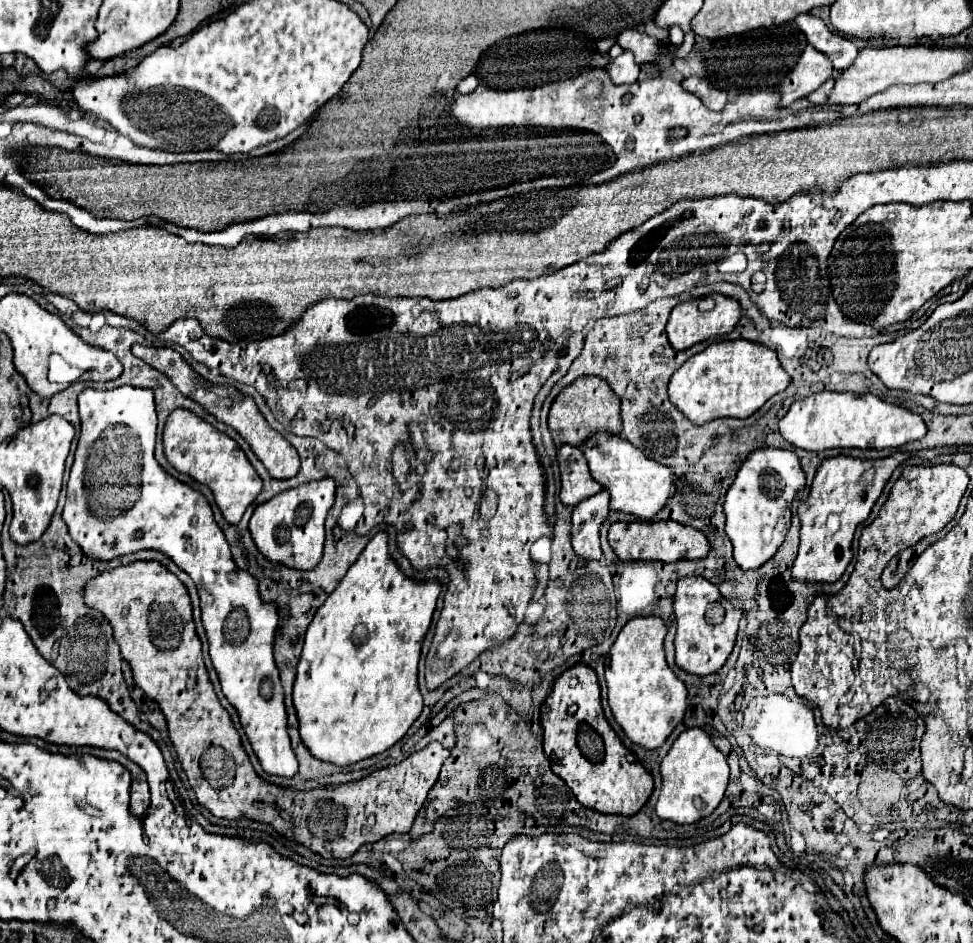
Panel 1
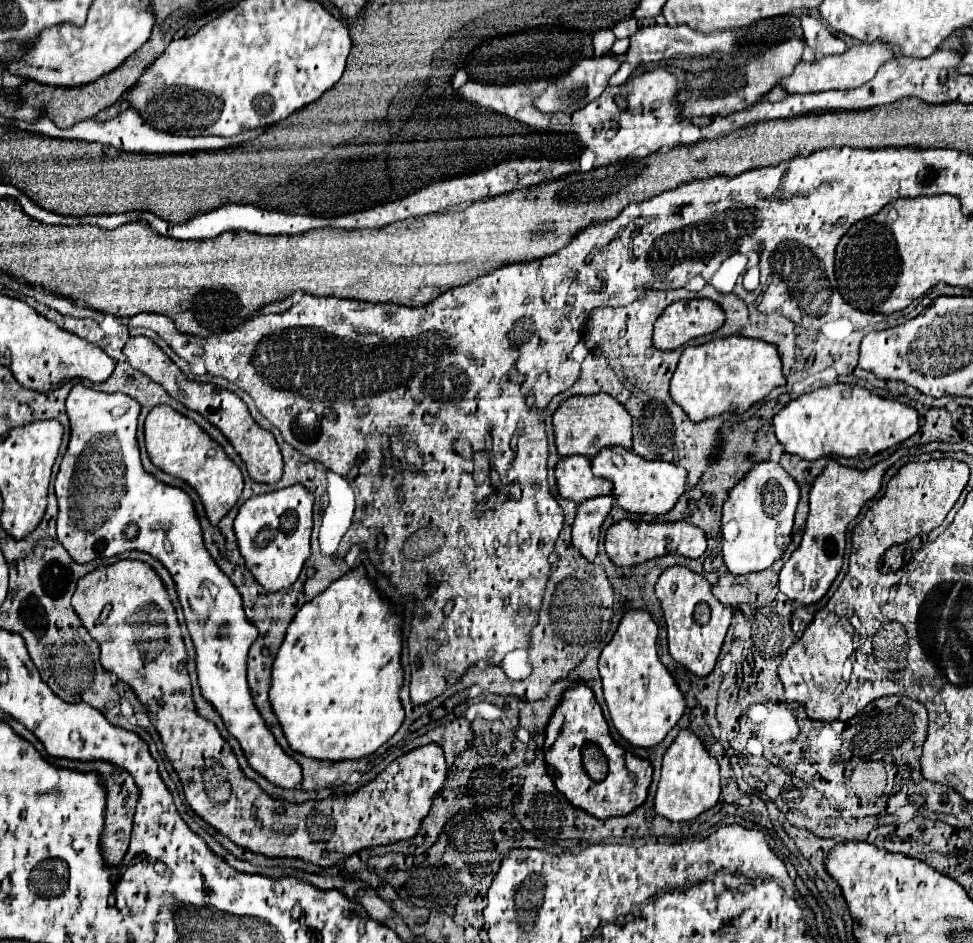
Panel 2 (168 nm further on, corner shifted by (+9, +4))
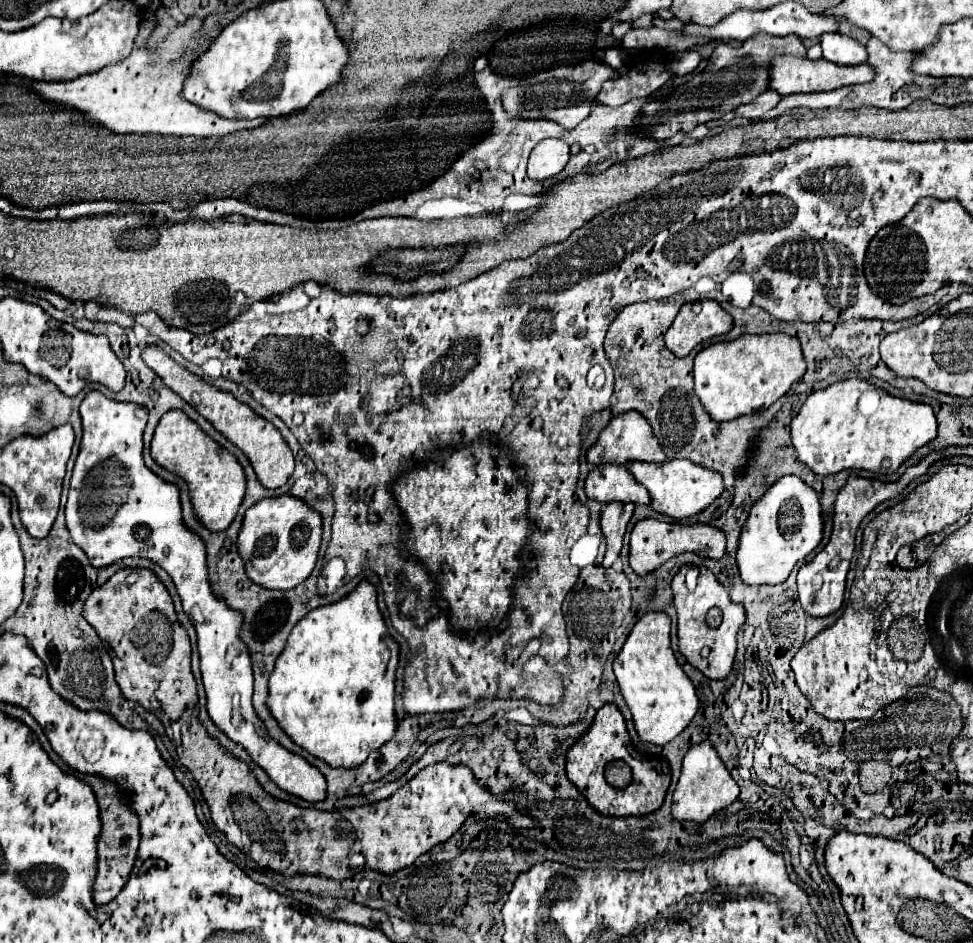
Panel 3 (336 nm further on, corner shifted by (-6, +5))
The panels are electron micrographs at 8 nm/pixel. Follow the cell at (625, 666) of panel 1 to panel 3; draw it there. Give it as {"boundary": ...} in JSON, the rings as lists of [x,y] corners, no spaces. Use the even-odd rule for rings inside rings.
{"boundary":[[[646,613],[630,631],[624,647],[614,659],[614,673],[632,713],[640,741],[664,745],[680,735],[698,711],[692,681],[678,665],[670,647],[670,619],[666,613]]]}

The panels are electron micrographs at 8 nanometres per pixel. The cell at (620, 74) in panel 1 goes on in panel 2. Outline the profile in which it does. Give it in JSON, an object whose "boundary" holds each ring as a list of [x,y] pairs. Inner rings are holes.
{"boundary":[[[613,54],[601,56],[601,58],[581,60],[575,68],[571,68],[569,74],[565,74],[557,82],[549,84],[549,88],[541,96],[535,98],[535,106],[541,112],[569,112],[571,114],[573,110],[579,110],[587,102],[597,100],[601,96],[601,92],[607,88],[609,78],[619,70],[619,66],[621,66],[621,60],[617,56],[613,56]]]}

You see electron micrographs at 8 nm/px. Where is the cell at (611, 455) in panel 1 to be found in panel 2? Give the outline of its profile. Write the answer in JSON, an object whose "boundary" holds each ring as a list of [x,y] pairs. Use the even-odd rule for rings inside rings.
{"boundary":[[[621,446],[603,448],[595,458],[591,458],[591,470],[595,476],[607,478],[613,484],[615,506],[635,514],[653,514],[653,516],[665,514],[675,506],[677,498],[687,490],[685,486],[687,474],[683,468],[663,460],[645,460],[639,454],[633,454],[631,450]],[[613,454],[619,454],[623,458],[623,466],[617,466],[613,462]]]}

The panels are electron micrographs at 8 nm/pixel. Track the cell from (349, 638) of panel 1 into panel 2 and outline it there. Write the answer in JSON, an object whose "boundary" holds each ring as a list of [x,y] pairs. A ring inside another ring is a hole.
{"boundary":[[[363,564],[335,580],[309,604],[303,604],[289,624],[281,652],[277,652],[273,662],[273,682],[269,690],[271,706],[293,750],[329,762],[359,760],[373,754],[399,730],[405,720],[405,710],[399,702],[399,690],[403,686],[401,624],[403,608],[393,606],[379,592]]]}

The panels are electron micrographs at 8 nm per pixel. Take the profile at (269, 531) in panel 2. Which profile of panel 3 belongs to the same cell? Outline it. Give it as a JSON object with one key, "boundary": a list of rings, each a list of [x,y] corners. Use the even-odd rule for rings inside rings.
{"boundary":[[[280,495],[262,499],[246,511],[236,545],[246,567],[246,575],[256,585],[266,589],[292,589],[312,573],[318,559],[320,535],[320,515],[300,499]]]}

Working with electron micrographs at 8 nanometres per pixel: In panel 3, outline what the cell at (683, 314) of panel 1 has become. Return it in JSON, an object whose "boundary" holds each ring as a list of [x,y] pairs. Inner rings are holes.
{"boundary":[[[714,299],[684,303],[666,331],[666,347],[676,357],[686,357],[696,345],[732,329],[732,317]]]}

